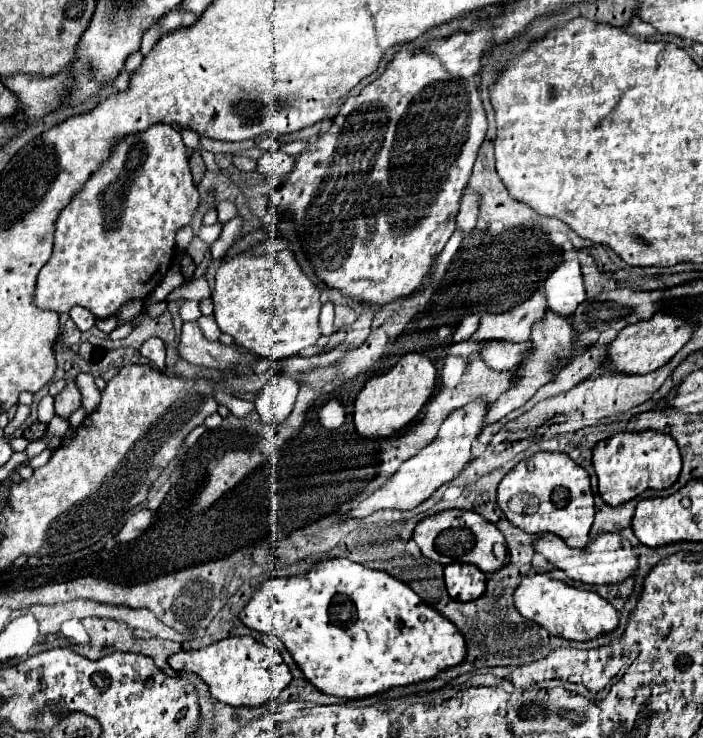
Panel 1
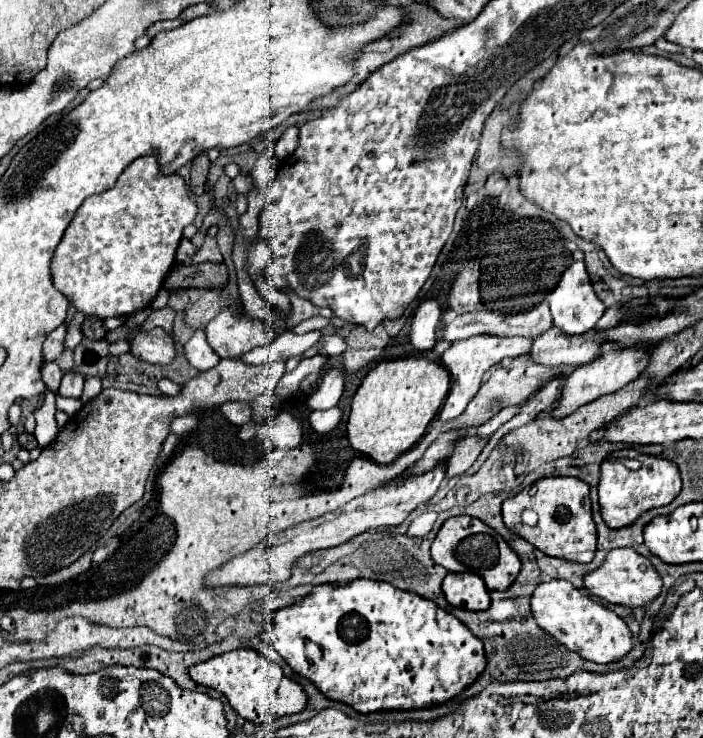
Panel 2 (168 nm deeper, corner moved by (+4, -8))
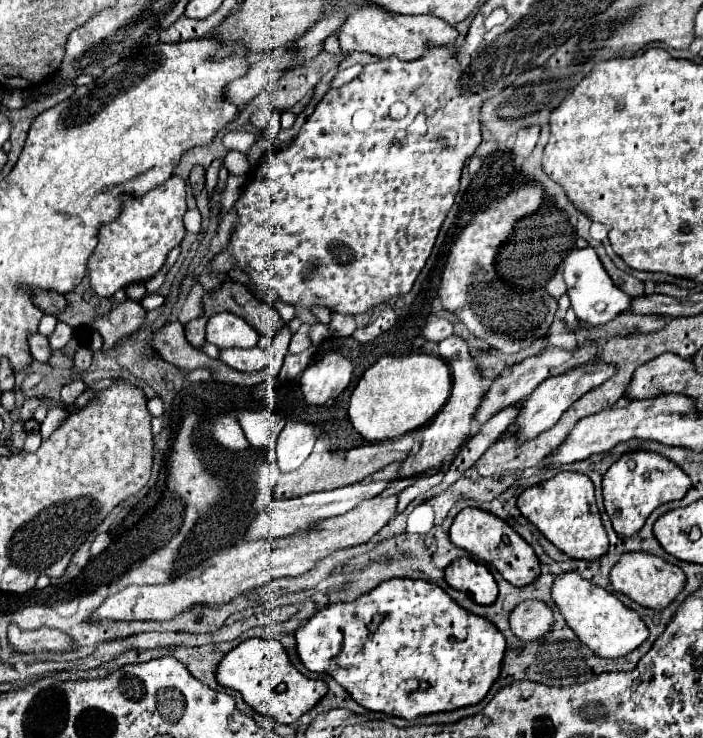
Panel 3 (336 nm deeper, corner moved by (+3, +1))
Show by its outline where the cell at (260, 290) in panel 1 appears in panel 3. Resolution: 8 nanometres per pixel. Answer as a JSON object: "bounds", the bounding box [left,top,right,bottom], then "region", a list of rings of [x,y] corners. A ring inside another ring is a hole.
{"bounds":[207,313,257,349],"region":[[[217,313],[209,317],[207,341],[217,345],[219,349],[255,347],[255,339],[257,339],[255,329],[233,313]]]}

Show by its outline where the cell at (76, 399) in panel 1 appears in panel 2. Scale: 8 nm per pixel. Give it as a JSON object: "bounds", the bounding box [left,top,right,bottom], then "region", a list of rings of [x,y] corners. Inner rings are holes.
{"bounds":[58,372,84,398],"region":[[[66,372],[60,384],[58,394],[64,398],[80,398],[82,394],[82,384],[84,384],[84,376],[76,374],[76,372]]]}

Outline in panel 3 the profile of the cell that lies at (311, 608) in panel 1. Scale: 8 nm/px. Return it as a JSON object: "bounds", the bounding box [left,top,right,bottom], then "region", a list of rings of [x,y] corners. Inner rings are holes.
{"bounds":[295,579,505,719],"region":[[[389,579],[385,583],[381,583],[379,587],[375,587],[373,591],[361,595],[357,601],[353,603],[335,603],[329,605],[321,611],[317,611],[309,621],[305,621],[301,625],[301,629],[297,629],[295,633],[297,637],[297,653],[303,661],[303,665],[309,671],[319,671],[319,673],[329,673],[339,685],[343,685],[351,697],[363,705],[369,711],[381,711],[393,717],[403,717],[403,719],[415,719],[419,715],[429,715],[429,713],[441,713],[441,711],[455,711],[459,707],[467,707],[467,705],[477,705],[479,701],[483,701],[483,697],[489,693],[491,685],[497,681],[499,673],[501,673],[501,663],[505,657],[505,637],[503,633],[485,617],[479,617],[471,611],[465,611],[461,605],[457,605],[439,585],[429,583],[429,581],[417,581],[417,579]],[[373,615],[381,615],[383,621],[377,625],[375,631],[369,631],[369,623],[373,619]]]}

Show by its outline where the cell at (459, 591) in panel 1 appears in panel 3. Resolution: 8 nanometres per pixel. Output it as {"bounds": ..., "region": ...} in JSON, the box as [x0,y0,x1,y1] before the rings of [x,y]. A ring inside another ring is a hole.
{"bounds":[445,557,499,605],"region":[[[471,557],[455,559],[445,569],[445,581],[453,589],[469,593],[469,597],[473,597],[473,601],[479,605],[493,605],[499,593],[497,581],[493,579],[491,571]]]}

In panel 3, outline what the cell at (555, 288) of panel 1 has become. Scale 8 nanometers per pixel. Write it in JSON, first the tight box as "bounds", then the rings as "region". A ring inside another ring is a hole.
{"bounds":[563,247,633,325],"region":[[[593,247],[571,251],[563,261],[563,275],[565,275],[565,283],[567,283],[567,295],[571,297],[571,307],[573,307],[575,315],[579,317],[579,321],[589,323],[589,325],[603,325],[603,323],[609,323],[611,319],[615,319],[617,315],[629,311],[633,297],[623,293],[611,281],[609,273],[601,265]]]}

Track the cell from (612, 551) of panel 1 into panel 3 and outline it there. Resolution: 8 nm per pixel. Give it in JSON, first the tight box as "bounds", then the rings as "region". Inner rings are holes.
{"bounds":[611,553,687,611],"region":[[[625,553],[625,557],[621,557],[621,561],[611,571],[611,585],[617,591],[621,591],[623,595],[627,595],[629,599],[637,601],[643,607],[659,611],[675,601],[675,597],[683,591],[685,581],[687,581],[685,573],[679,567],[649,553]]]}

